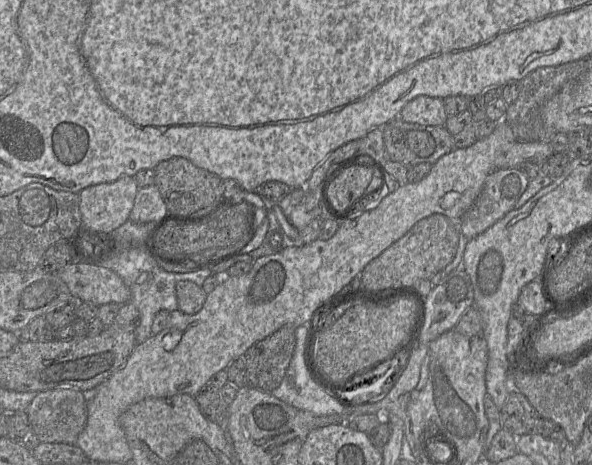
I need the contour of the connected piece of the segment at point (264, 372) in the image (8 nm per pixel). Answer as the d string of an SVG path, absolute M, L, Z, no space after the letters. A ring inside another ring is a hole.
M286 324L244 353L247 385L270 393L281 384L294 354L296 327Z

